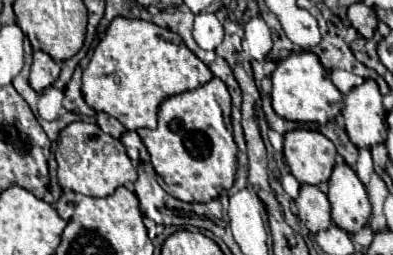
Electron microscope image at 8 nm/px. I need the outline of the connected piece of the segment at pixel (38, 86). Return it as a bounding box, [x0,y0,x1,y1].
[29,50,60,92]

